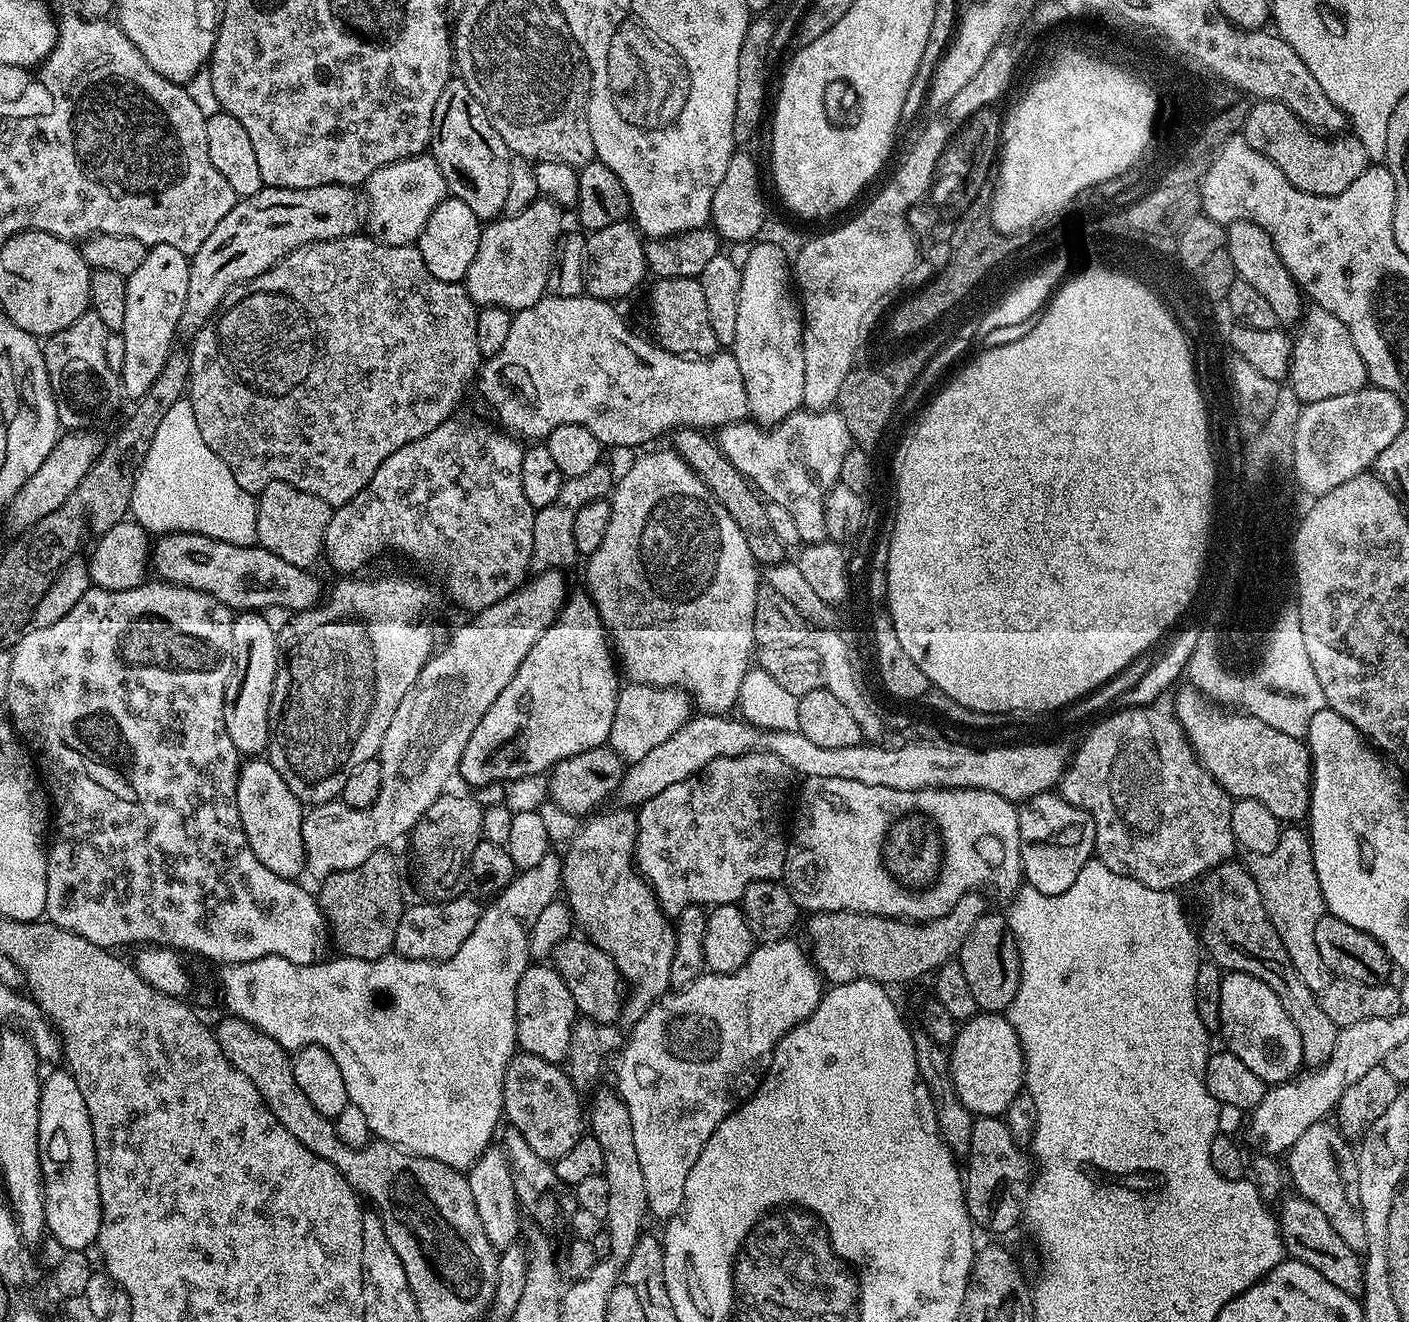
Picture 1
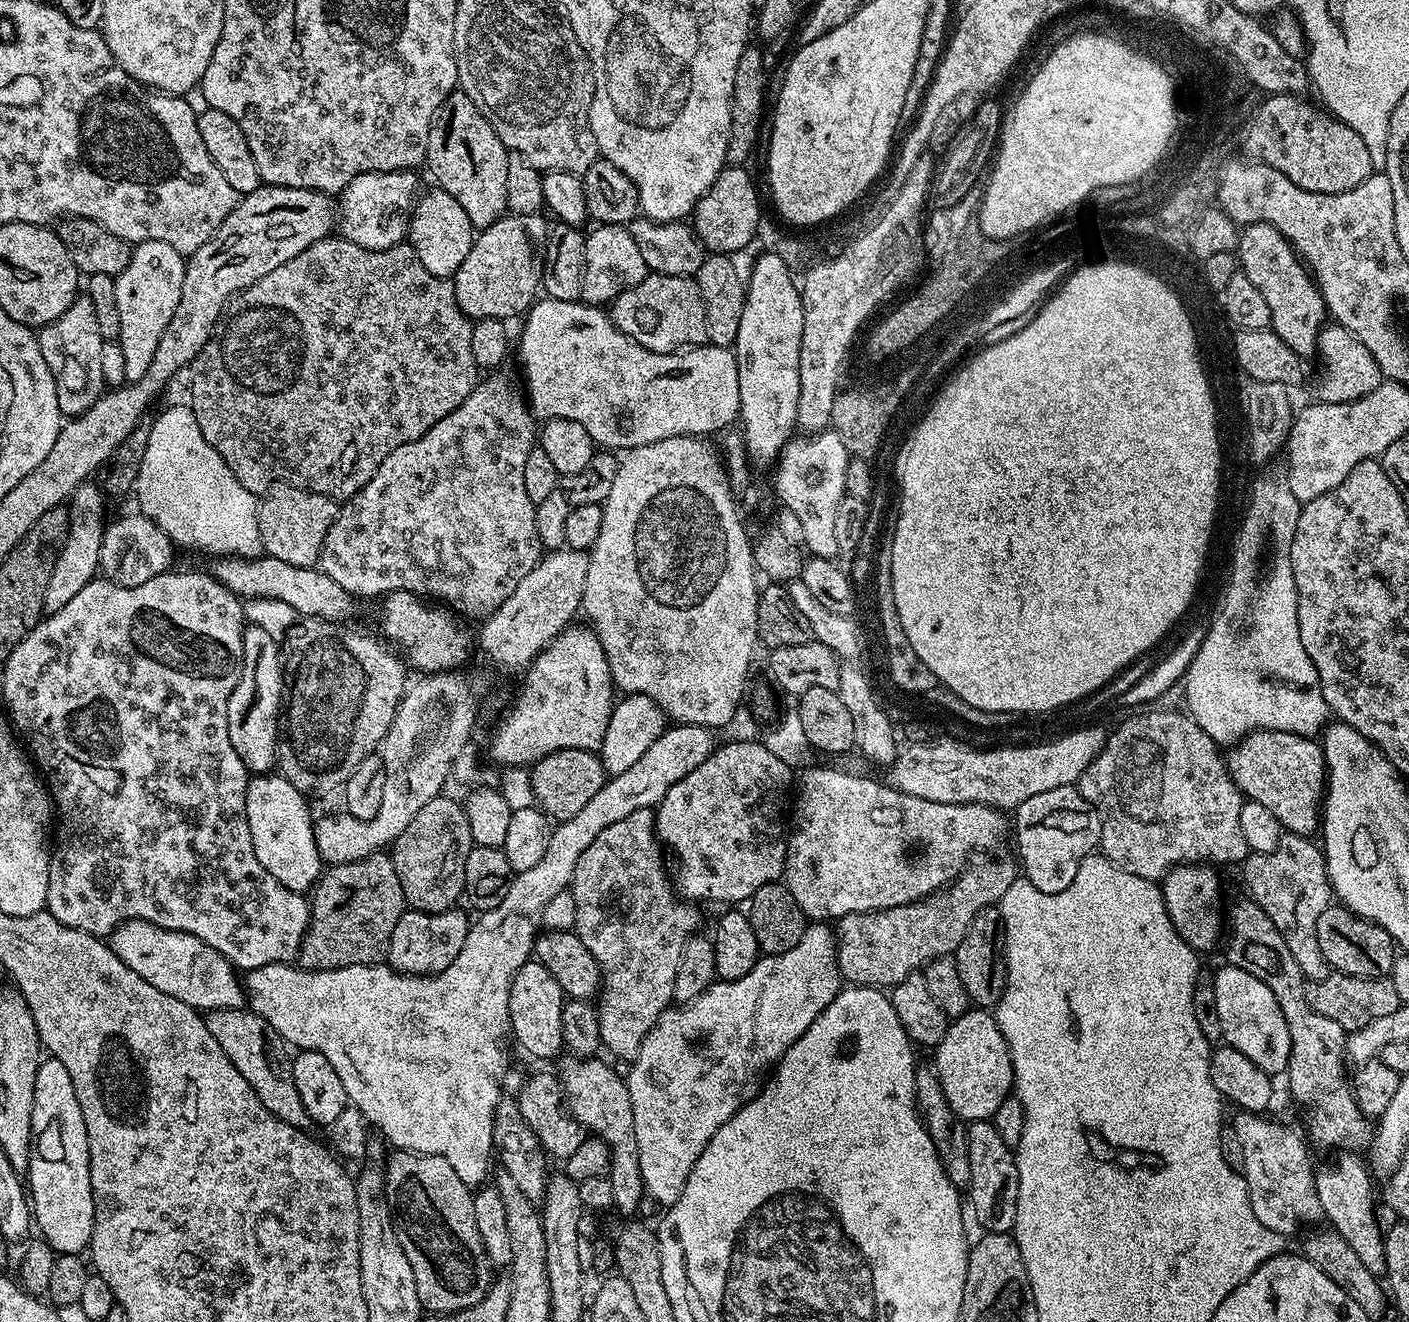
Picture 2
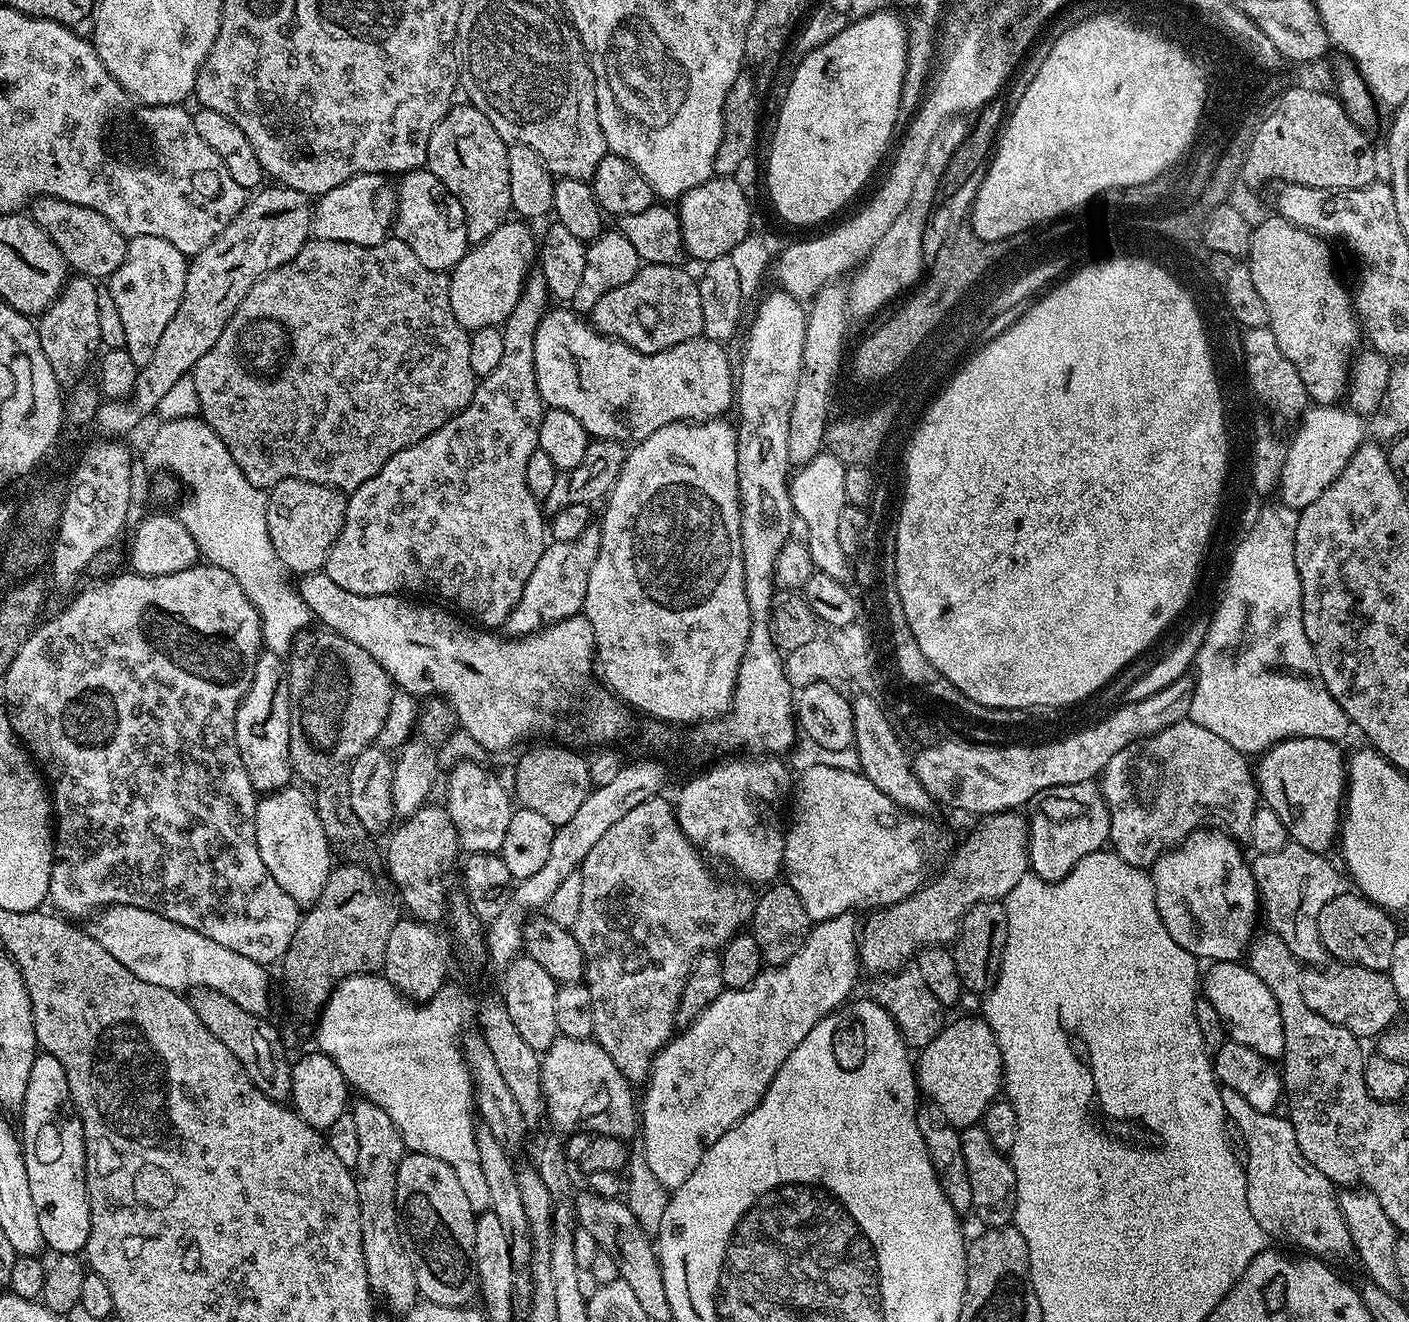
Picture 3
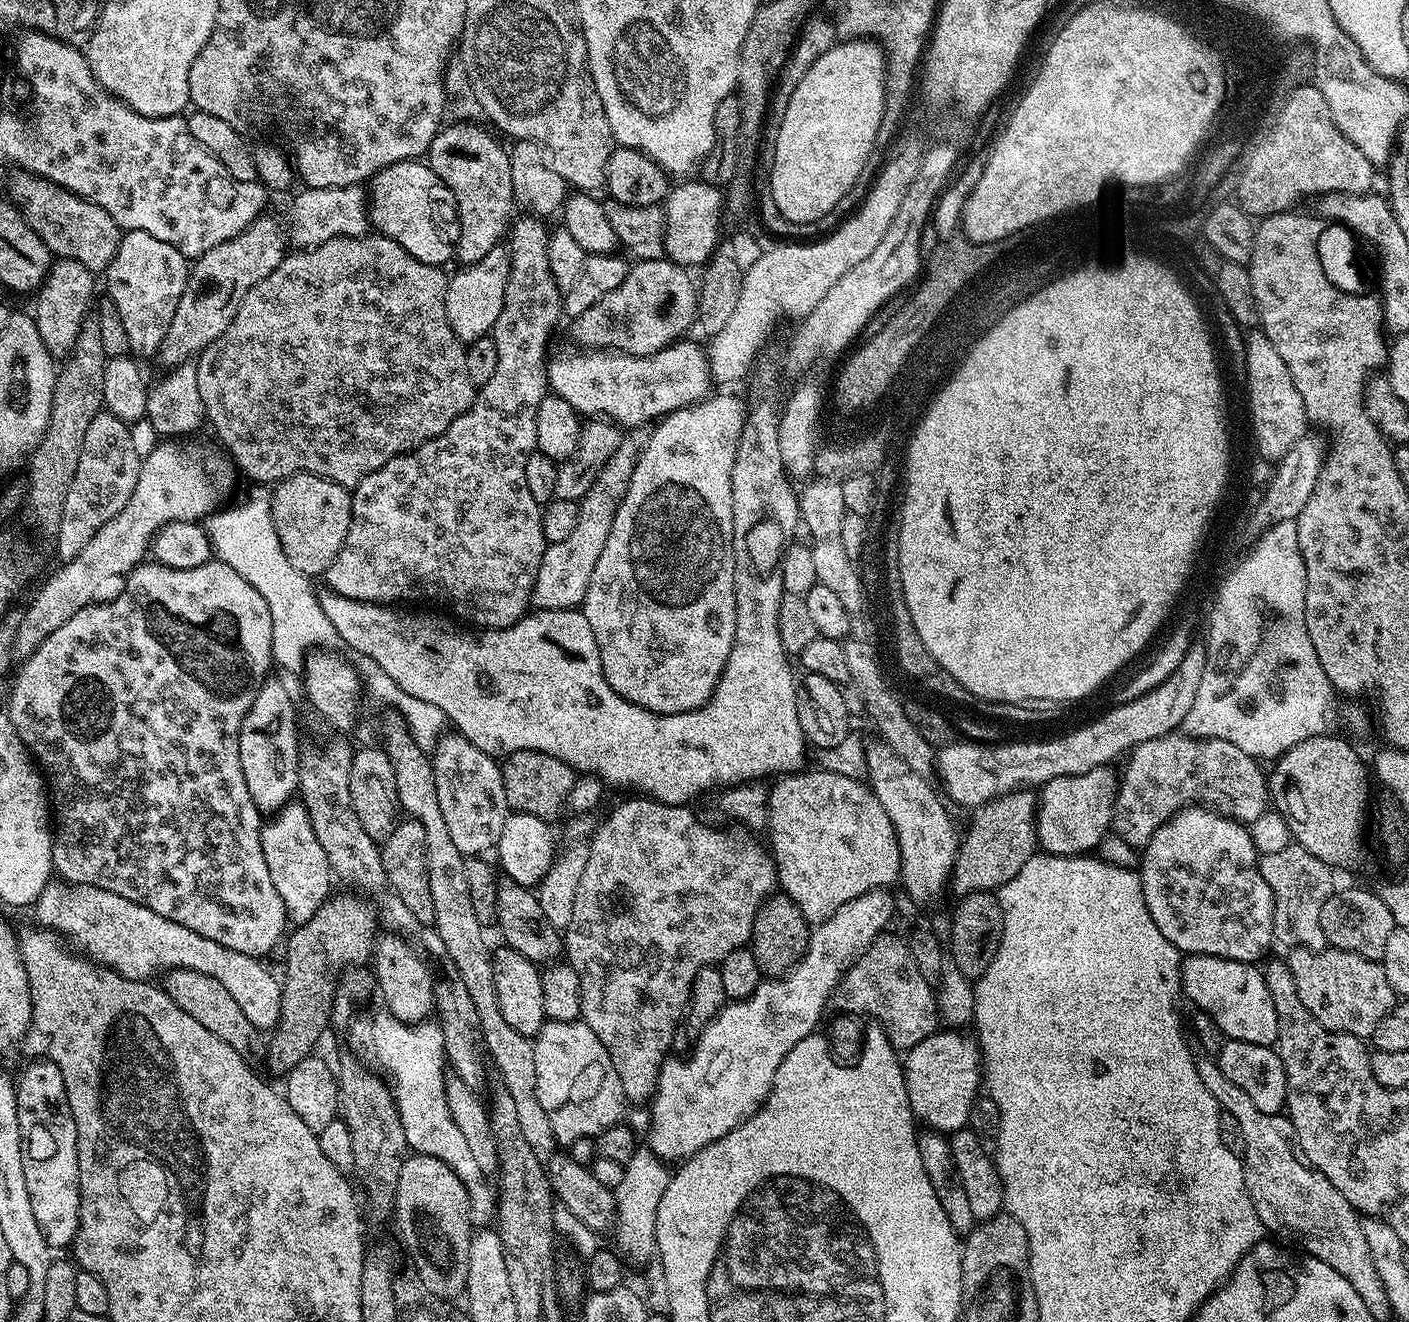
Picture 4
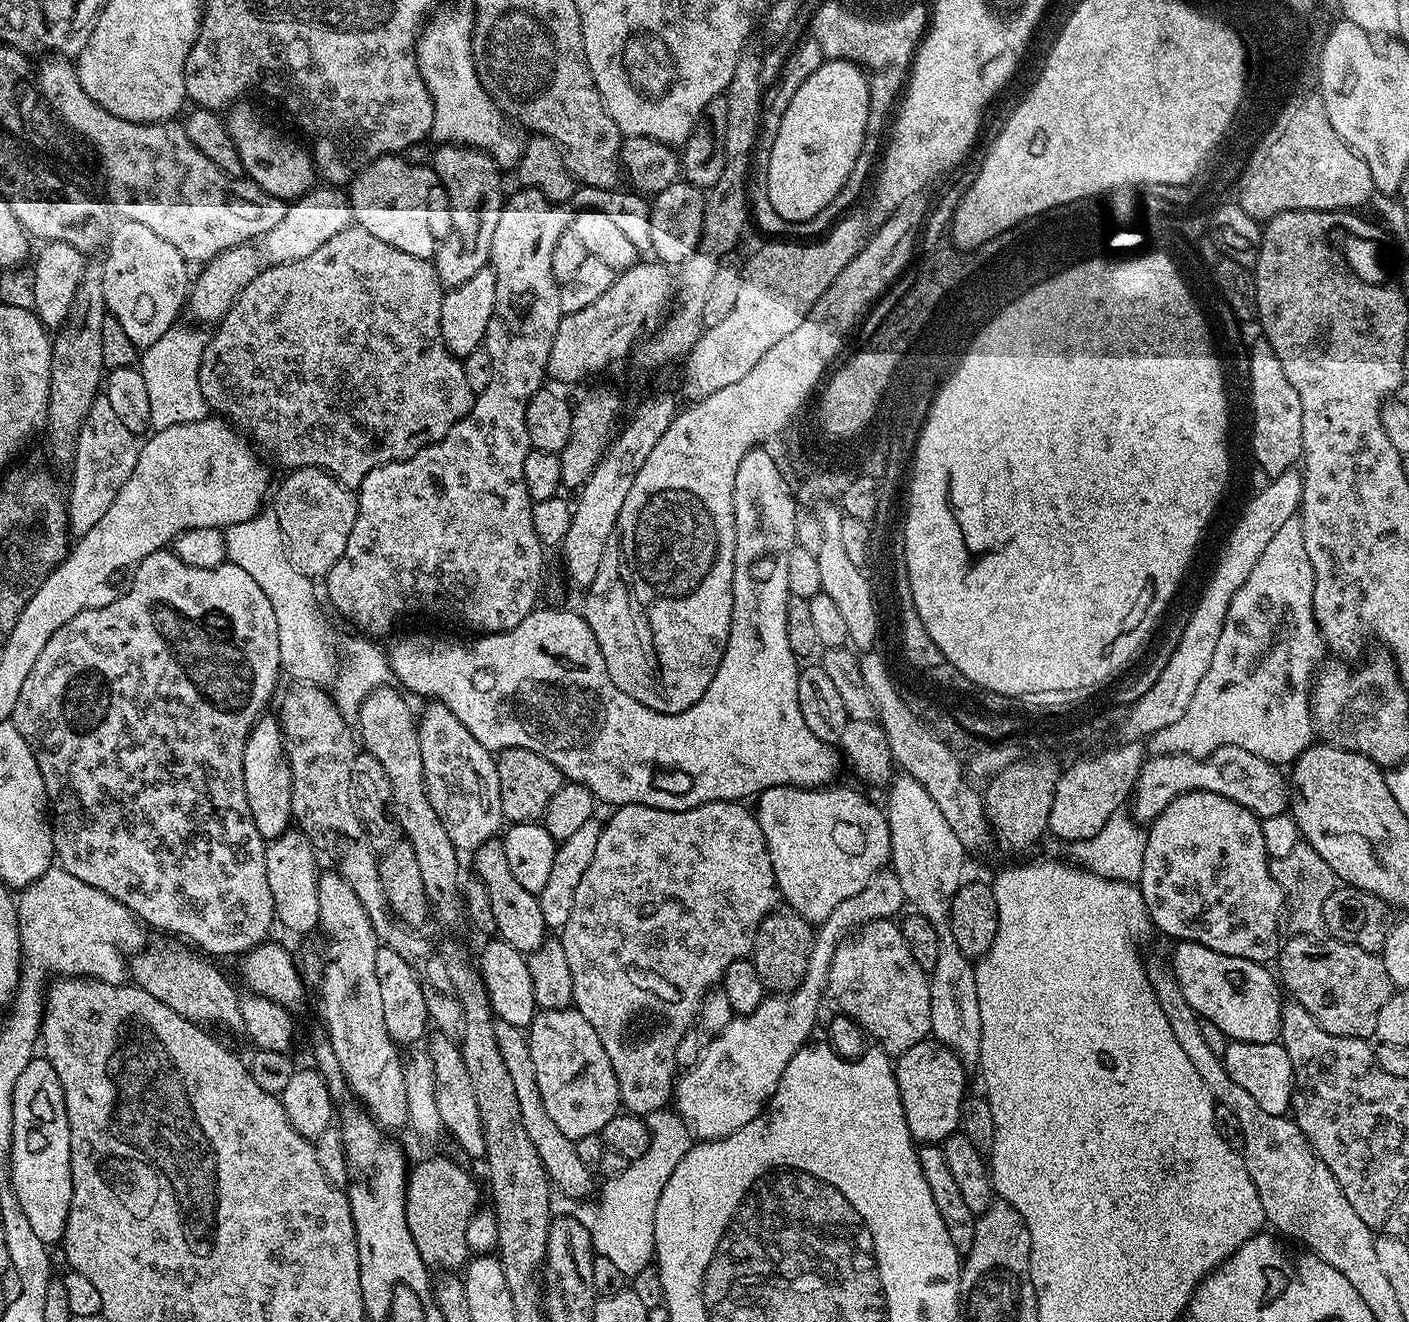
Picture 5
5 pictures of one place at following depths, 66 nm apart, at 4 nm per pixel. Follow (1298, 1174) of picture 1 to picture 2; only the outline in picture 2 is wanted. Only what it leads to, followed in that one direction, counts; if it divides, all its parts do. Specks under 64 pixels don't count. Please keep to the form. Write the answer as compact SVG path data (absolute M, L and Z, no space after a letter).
M1344 1154L1341 1160L1336 1160L1333 1164L1328 1164L1324 1169L1316 1172L1316 1193L1318 1200L1322 1202L1324 1211L1323 1219L1338 1233L1342 1238L1346 1238L1358 1254L1358 1258L1366 1265L1366 1270L1380 1274L1385 1271L1386 1261L1384 1258L1384 1232L1380 1220L1376 1217L1376 1204L1372 1201L1372 1182L1369 1169L1362 1161L1358 1160L1357 1155Z

